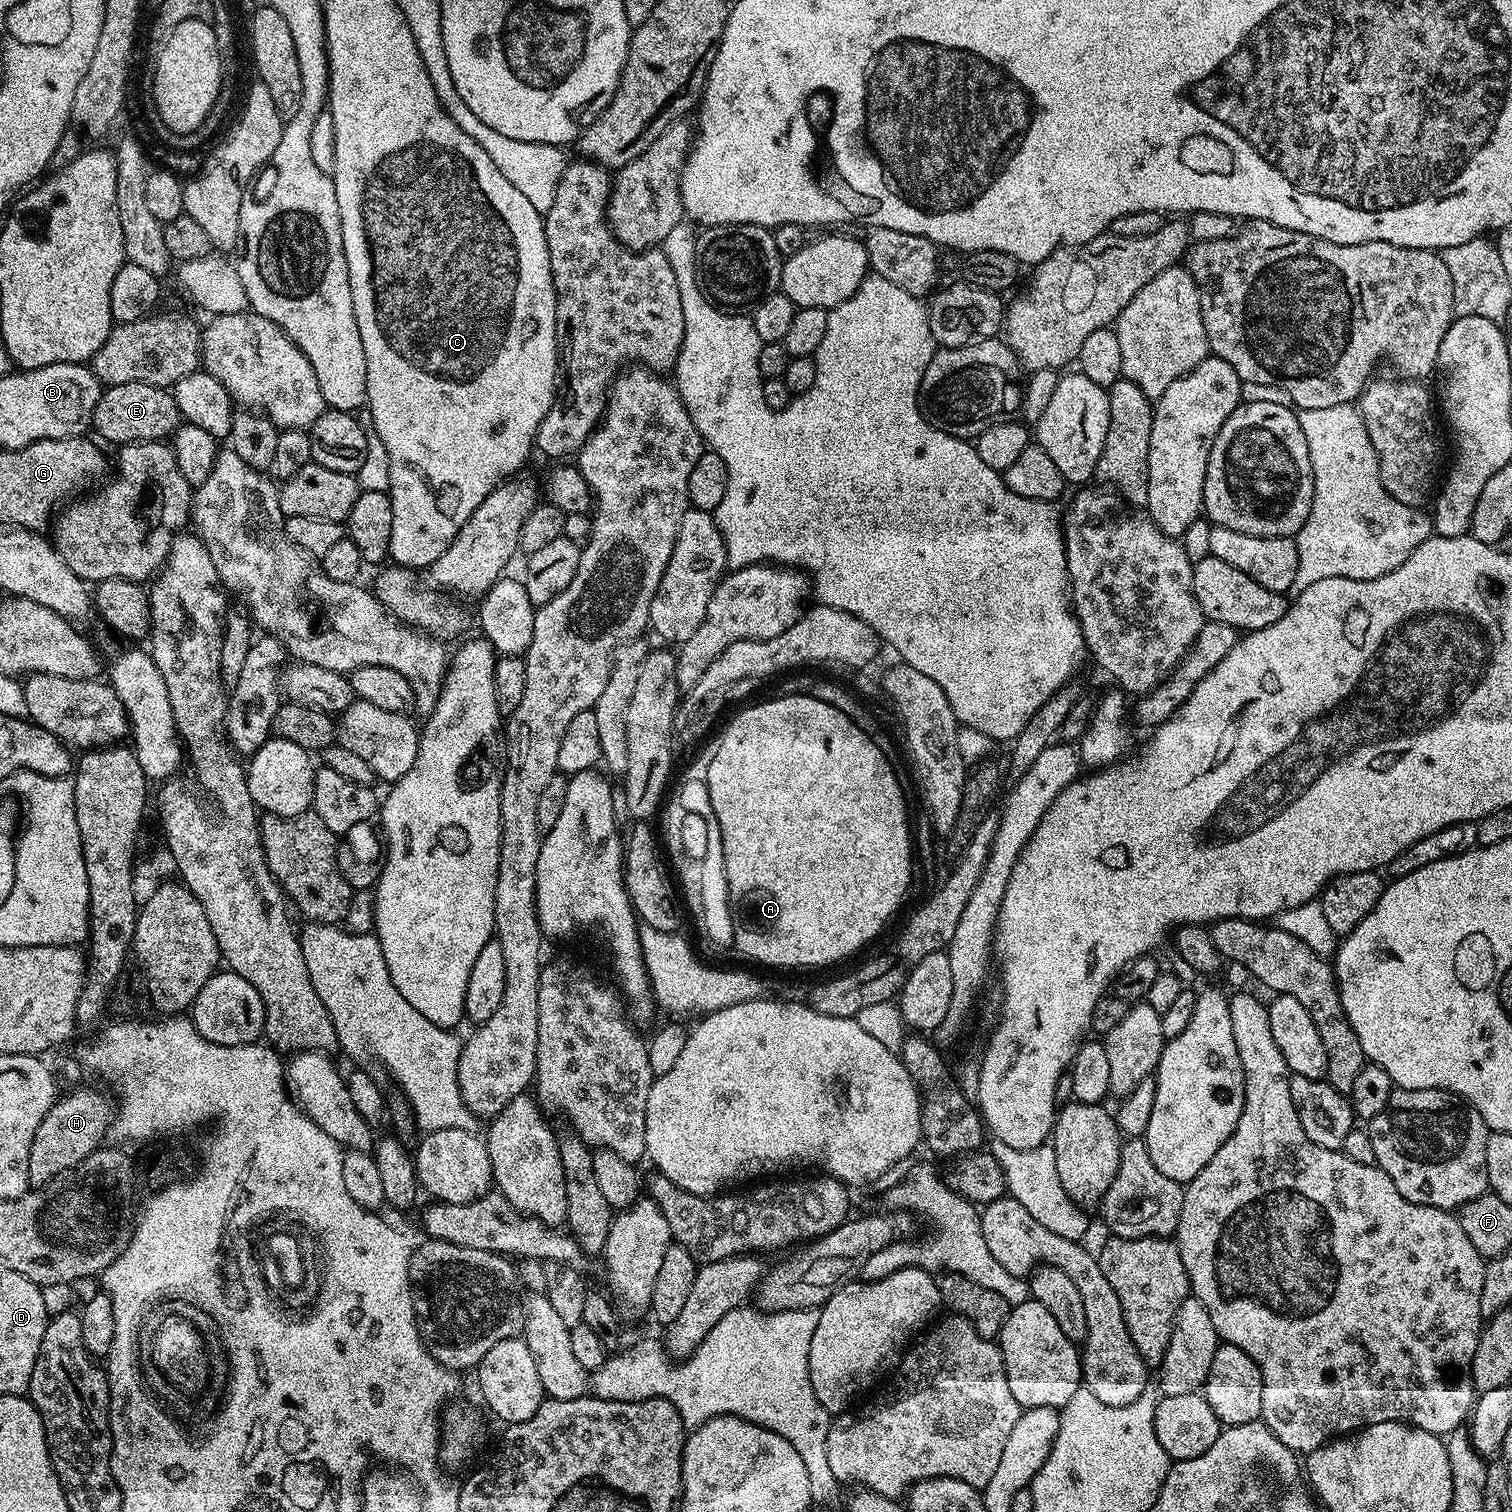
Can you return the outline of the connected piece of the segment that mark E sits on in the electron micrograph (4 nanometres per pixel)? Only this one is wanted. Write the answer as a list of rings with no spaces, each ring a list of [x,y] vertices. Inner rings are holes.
[[[126,382],[105,387],[92,415],[92,428],[97,432],[95,435],[115,446],[141,444],[144,440],[167,441],[181,423],[182,417],[171,391],[146,382]]]

